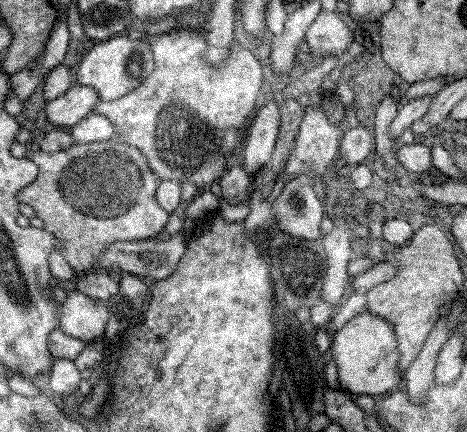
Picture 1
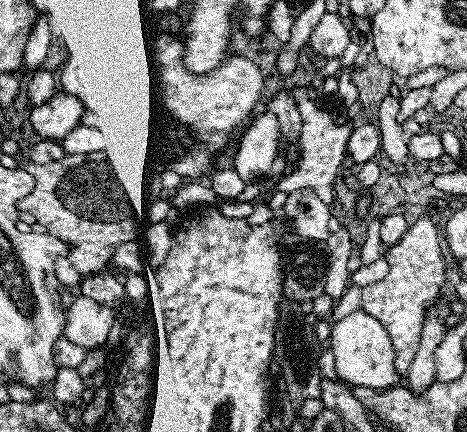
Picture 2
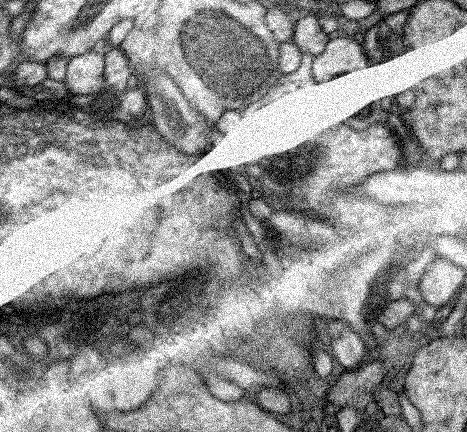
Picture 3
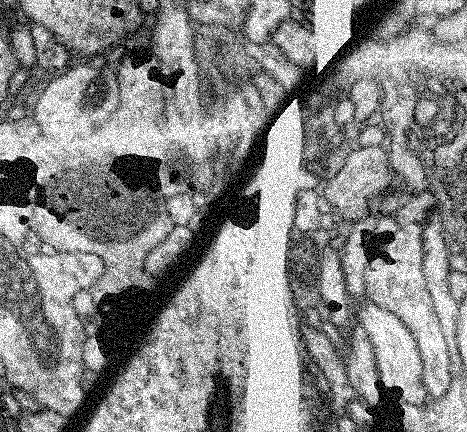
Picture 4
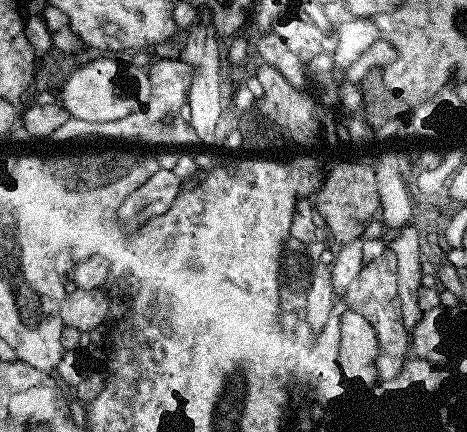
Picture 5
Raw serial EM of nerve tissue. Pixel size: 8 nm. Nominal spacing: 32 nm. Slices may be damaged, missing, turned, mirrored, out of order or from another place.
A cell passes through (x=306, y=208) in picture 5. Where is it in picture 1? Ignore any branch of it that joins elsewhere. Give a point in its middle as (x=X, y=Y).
(x=298, y=209)

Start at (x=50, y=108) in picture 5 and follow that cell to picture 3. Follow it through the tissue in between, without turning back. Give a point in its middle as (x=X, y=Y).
(x=308, y=38)

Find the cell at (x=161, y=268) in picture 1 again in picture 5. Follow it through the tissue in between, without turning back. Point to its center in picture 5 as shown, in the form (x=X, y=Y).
(x=156, y=197)

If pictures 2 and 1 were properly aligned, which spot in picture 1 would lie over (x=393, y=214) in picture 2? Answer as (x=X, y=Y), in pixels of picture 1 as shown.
(x=394, y=218)

